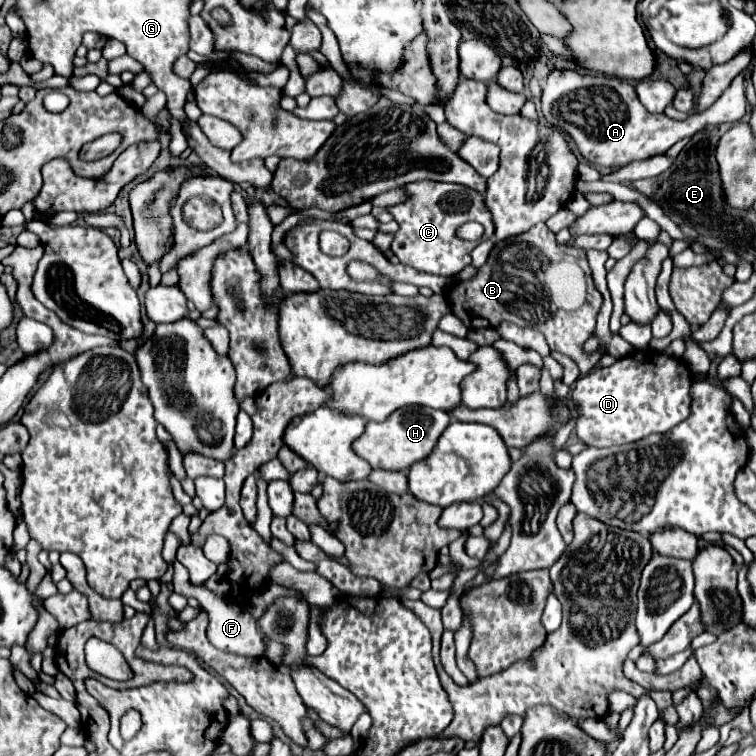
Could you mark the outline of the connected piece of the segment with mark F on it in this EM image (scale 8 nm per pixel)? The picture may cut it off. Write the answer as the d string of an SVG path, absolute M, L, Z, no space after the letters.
M180 562L174 564L174 590L178 594L186 596L186 598L190 598L190 596L196 598L200 602L200 606L206 608L209 618L207 638L214 647L220 648L220 650L226 650L226 652L238 652L238 654L244 654L244 656L262 656L262 652L264 652L262 636L258 632L256 620L250 616L250 612L244 606L240 606L234 600L218 598L206 586L194 586L188 580L188 570Z

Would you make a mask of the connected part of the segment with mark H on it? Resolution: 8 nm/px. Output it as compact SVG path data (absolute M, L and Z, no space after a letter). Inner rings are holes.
M404 406L384 422L368 422L366 434L354 442L354 452L368 460L372 468L408 470L414 462L424 460L432 452L448 424L450 416L442 410L430 410L426 406Z

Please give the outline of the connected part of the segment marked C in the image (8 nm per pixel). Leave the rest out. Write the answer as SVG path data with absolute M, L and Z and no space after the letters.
M418 180L418 182L404 184L400 188L406 192L406 200L402 204L388 206L386 210L400 224L400 230L396 232L396 236L392 240L392 252L406 266L412 266L412 268L428 272L428 274L450 278L470 264L470 252L474 246L478 246L478 240L460 242L456 238L456 228L464 222L476 220L484 226L484 238L490 238L494 234L492 232L494 226L490 222L490 212L486 210L486 206L482 202L482 194L468 186Z

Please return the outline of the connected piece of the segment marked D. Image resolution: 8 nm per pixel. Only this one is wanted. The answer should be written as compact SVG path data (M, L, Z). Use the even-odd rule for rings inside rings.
M634 350L628 356L616 360L608 368L594 368L586 376L580 376L572 390L572 400L578 410L576 434L588 446L614 446L628 444L640 440L648 434L664 434L674 428L674 424L682 422L686 414L690 414L690 384L692 374L684 360L670 358L656 350Z

